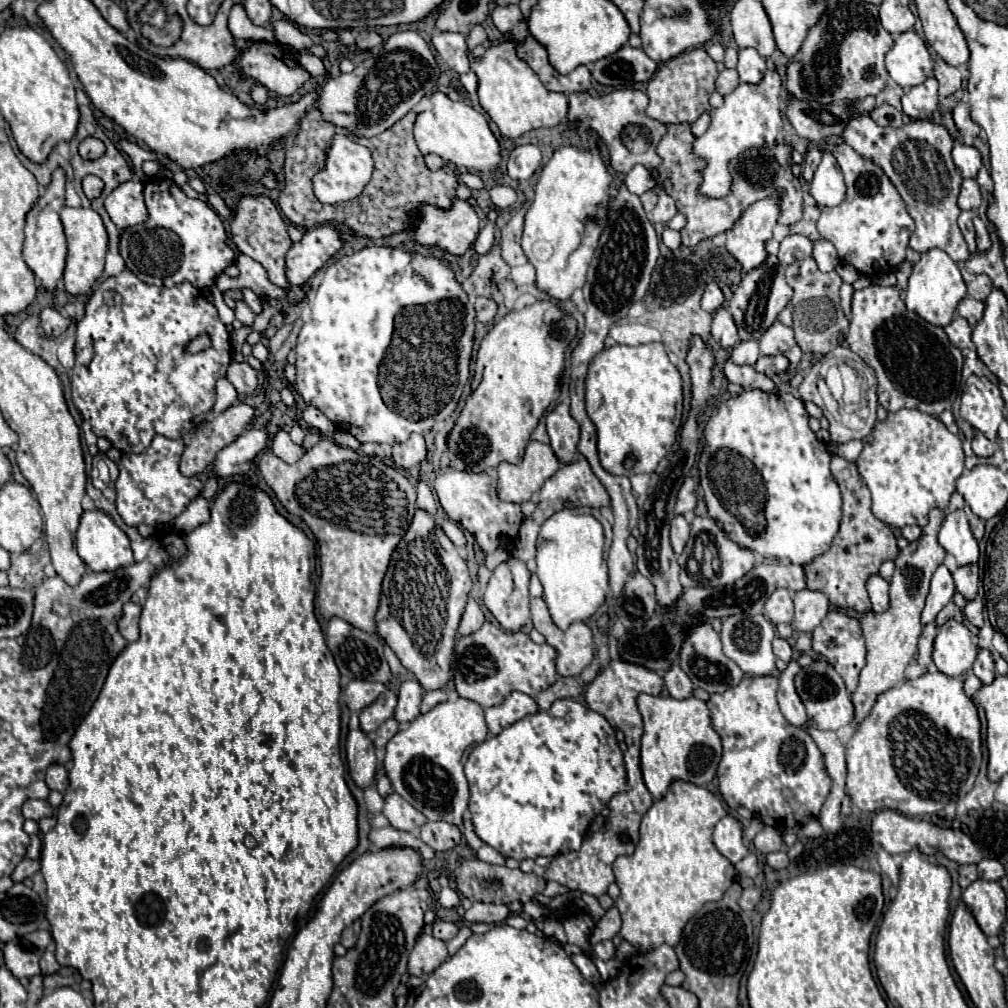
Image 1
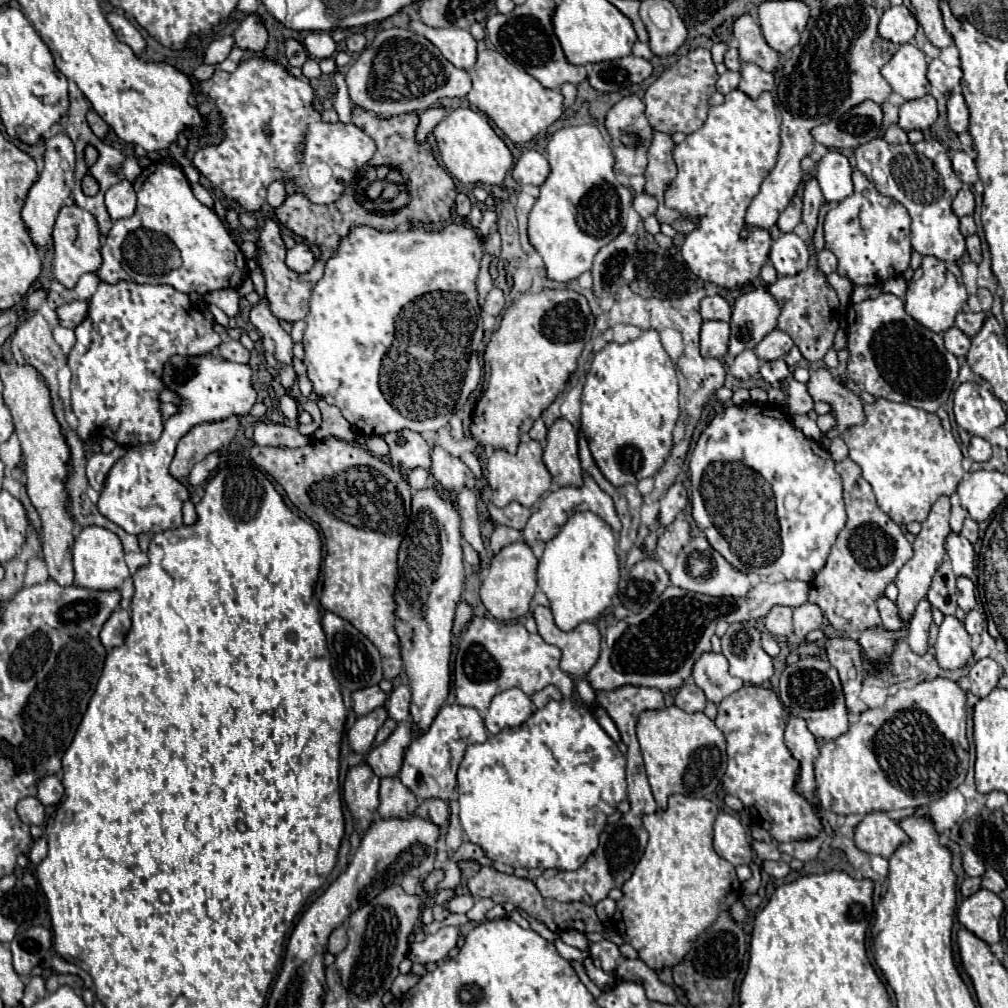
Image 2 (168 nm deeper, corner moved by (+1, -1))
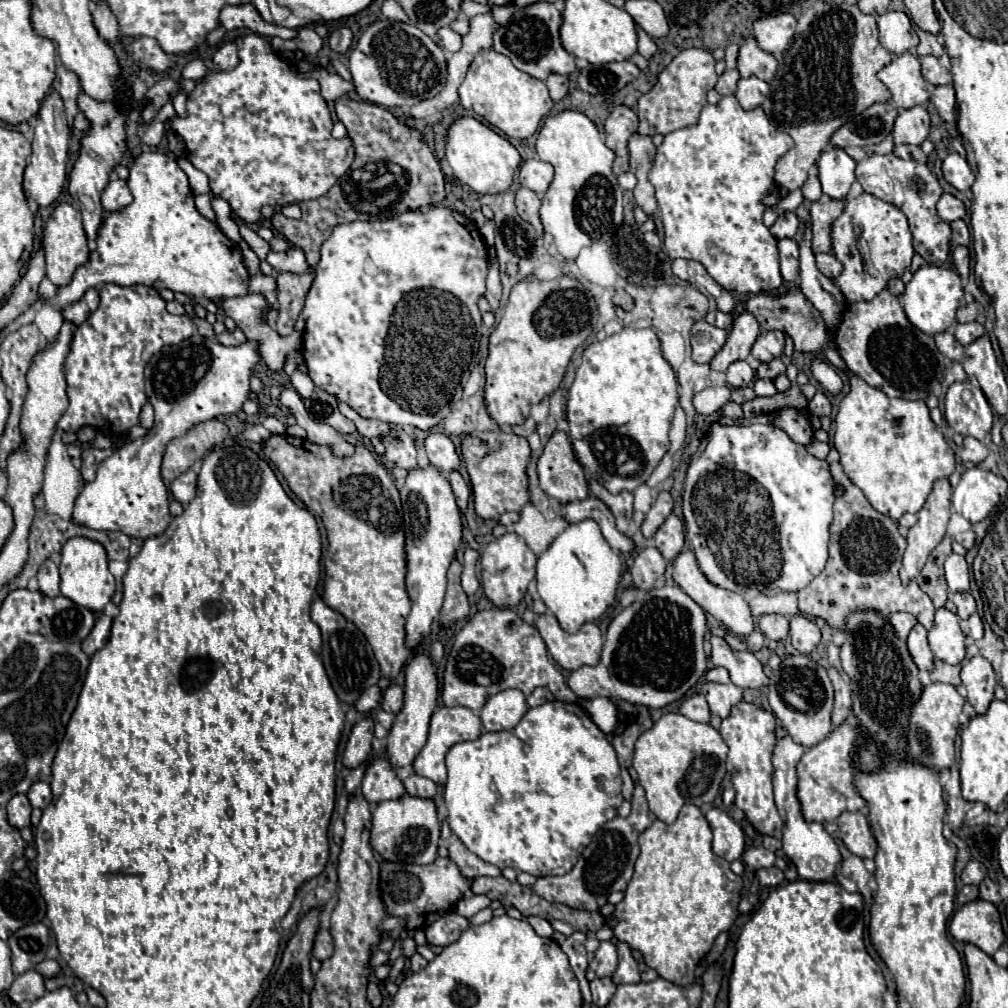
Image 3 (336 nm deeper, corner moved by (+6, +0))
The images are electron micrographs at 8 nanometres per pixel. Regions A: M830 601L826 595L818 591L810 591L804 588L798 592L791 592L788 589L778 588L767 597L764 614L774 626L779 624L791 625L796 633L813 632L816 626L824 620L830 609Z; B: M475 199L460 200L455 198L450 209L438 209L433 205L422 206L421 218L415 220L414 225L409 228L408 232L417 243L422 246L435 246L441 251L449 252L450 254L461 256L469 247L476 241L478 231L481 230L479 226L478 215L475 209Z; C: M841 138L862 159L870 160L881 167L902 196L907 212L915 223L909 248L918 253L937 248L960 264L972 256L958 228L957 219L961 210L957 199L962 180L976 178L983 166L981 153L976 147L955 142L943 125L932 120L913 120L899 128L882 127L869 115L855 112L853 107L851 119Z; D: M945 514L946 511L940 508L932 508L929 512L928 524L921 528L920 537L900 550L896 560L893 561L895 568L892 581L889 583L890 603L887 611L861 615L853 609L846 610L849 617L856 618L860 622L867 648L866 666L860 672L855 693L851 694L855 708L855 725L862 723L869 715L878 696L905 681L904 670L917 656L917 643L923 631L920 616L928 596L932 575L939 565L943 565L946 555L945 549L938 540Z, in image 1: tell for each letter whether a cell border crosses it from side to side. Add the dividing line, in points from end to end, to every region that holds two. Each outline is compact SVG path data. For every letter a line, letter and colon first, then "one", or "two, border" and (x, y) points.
A: two, border (793, 592), (792, 604), (794, 614), (791, 624)
B: one
C: two, border (955, 142), (952, 145), (950, 156), (955, 169), (963, 178)
D: one

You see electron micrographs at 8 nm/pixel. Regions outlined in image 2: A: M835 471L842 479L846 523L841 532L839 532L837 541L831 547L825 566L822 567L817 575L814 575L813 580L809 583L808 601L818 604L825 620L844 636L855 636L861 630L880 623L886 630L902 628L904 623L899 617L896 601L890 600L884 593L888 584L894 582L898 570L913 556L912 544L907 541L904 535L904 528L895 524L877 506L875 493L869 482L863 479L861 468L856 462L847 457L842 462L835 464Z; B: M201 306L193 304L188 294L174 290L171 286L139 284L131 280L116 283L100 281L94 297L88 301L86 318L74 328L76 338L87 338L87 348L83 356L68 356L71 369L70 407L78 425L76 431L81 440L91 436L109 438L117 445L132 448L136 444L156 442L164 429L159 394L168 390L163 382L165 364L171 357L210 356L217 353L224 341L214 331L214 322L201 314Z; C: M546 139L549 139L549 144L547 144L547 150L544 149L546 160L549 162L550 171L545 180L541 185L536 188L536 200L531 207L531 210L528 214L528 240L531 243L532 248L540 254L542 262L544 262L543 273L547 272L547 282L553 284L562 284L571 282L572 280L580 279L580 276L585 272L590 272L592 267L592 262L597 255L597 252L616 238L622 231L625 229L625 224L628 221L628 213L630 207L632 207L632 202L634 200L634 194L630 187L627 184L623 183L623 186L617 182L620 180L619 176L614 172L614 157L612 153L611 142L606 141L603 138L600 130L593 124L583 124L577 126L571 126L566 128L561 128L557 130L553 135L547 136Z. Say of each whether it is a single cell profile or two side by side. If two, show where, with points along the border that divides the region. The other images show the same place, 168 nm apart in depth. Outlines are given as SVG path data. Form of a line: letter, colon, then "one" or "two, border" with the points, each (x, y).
A: two, border (884, 595), (881, 595), (875, 601), (881, 622)
B: one
C: one

